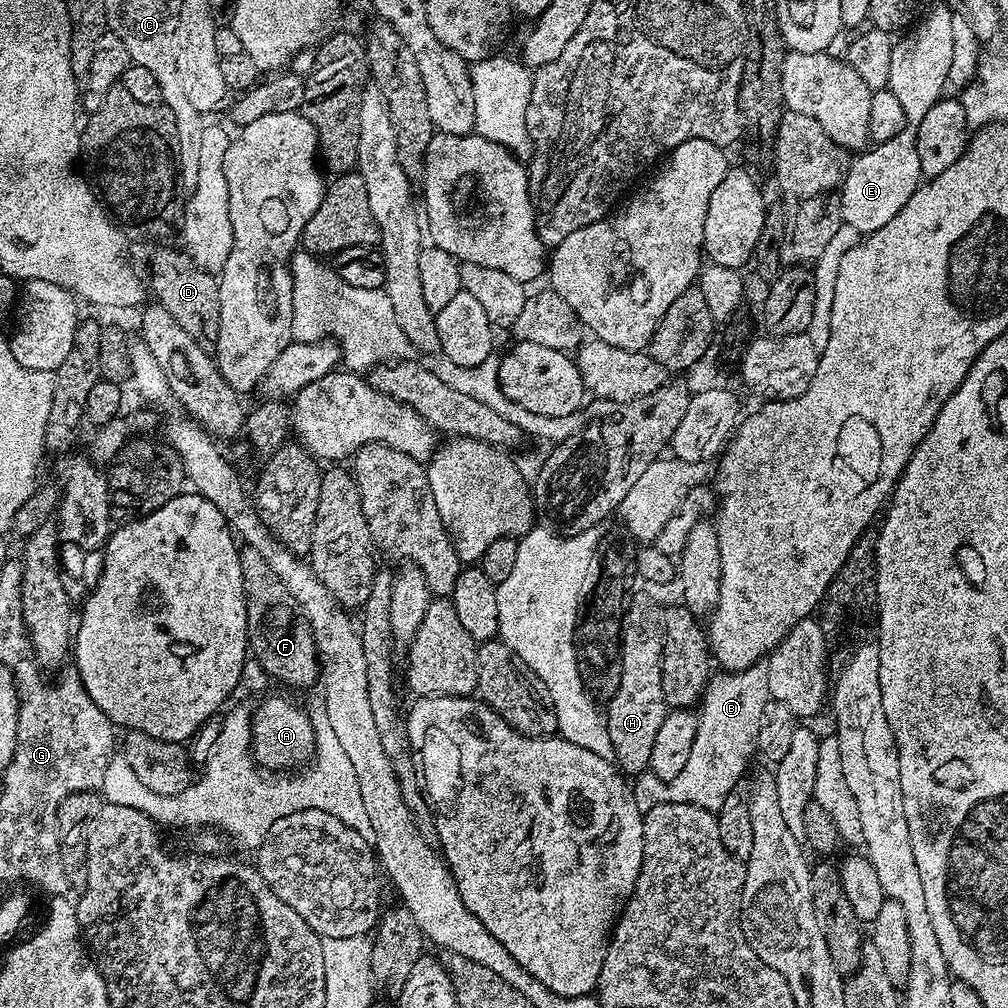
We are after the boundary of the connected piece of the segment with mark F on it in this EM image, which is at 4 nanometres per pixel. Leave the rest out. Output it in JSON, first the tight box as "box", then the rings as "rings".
{"box":[240,547,320,688],"rings":[[[241,547],[240,565],[251,659],[260,663],[260,668],[266,675],[273,676],[292,688],[308,688],[312,683],[315,685],[320,679],[320,658],[308,621],[288,613],[297,611],[295,598],[290,590],[286,590],[286,586],[282,586],[278,574],[270,570],[266,558],[262,558],[258,550]]]}

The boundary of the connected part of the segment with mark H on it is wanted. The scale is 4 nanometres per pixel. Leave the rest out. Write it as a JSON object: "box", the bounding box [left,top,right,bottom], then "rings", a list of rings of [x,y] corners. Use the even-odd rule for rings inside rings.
{"box":[606,591,670,772],"rings":[[[633,591],[622,622],[620,653],[622,654],[622,682],[606,704],[606,719],[610,744],[614,746],[615,763],[621,772],[649,771],[650,754],[658,726],[670,711],[662,694],[662,650],[664,649],[664,608],[648,592]]]}

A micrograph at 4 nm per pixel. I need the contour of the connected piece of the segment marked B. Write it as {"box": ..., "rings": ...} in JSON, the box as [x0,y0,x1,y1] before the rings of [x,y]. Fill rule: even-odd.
{"box":[631,662,770,814],"rings":[[[761,662],[751,668],[743,668],[735,674],[720,674],[709,683],[698,708],[694,746],[690,746],[690,758],[678,774],[678,778],[666,781],[649,775],[641,784],[631,785],[634,802],[638,802],[641,814],[654,810],[654,806],[682,802],[690,806],[702,806],[711,812],[719,812],[726,794],[736,792],[736,783],[748,768],[748,759],[757,751],[756,725],[762,718],[762,710],[770,699],[768,695],[768,666]]]}

